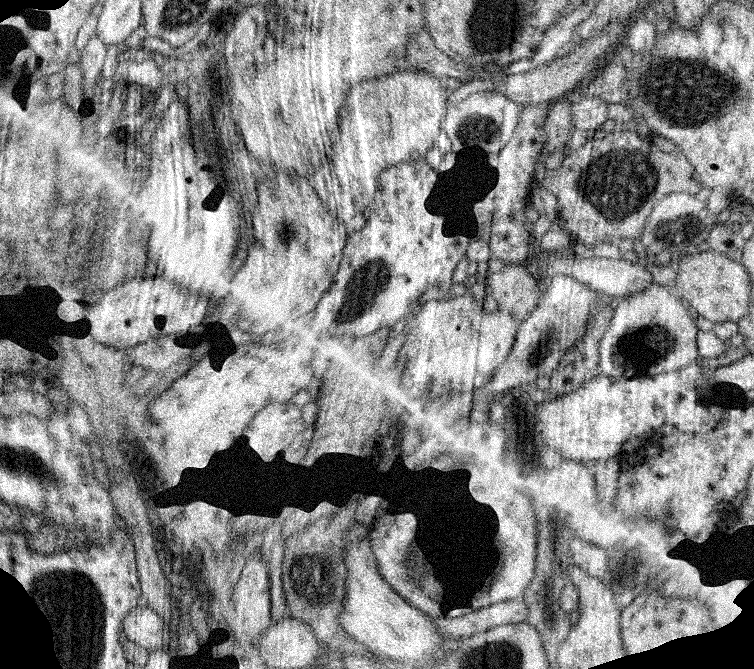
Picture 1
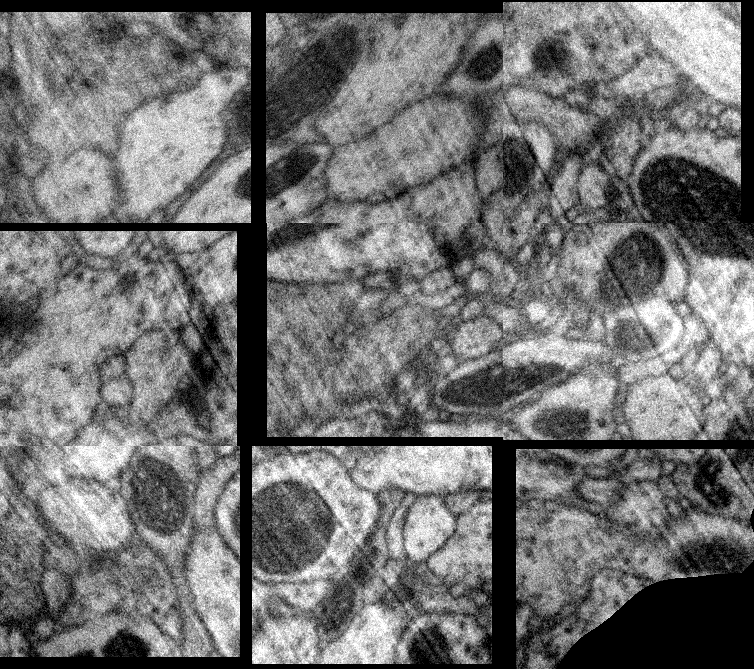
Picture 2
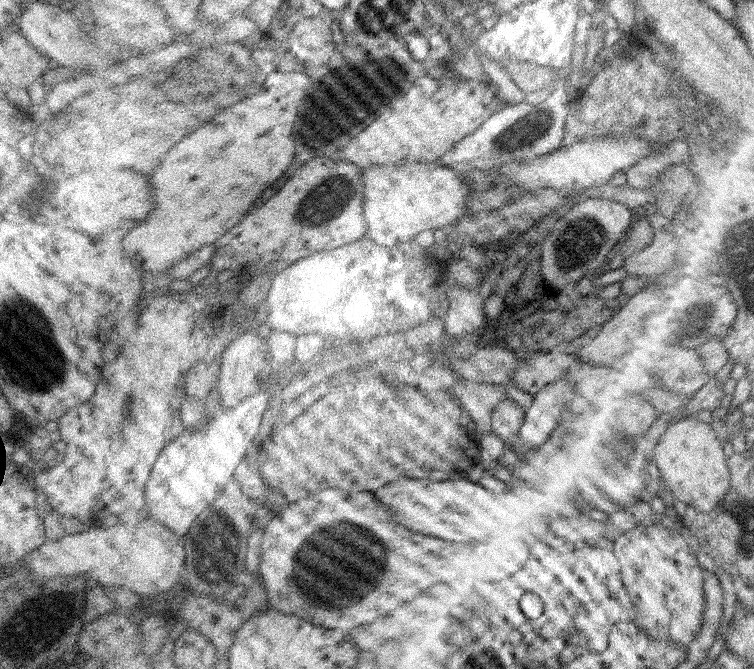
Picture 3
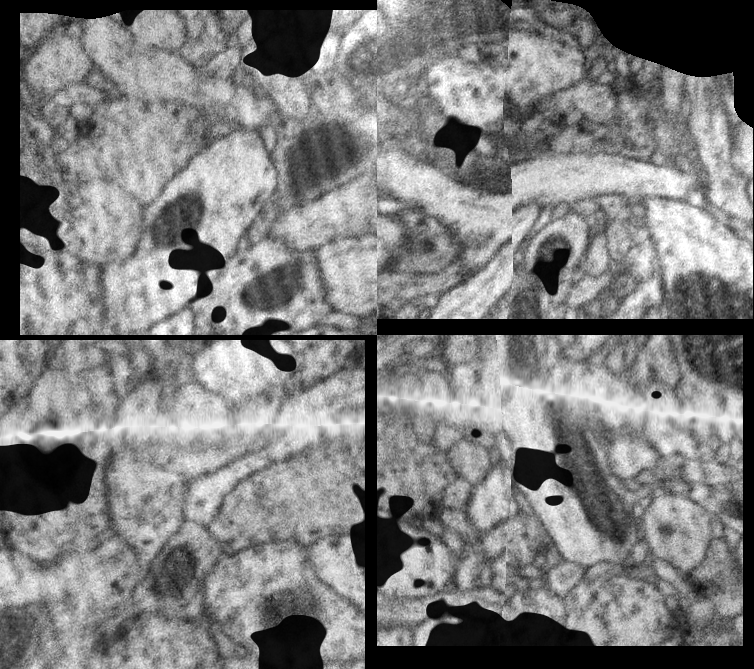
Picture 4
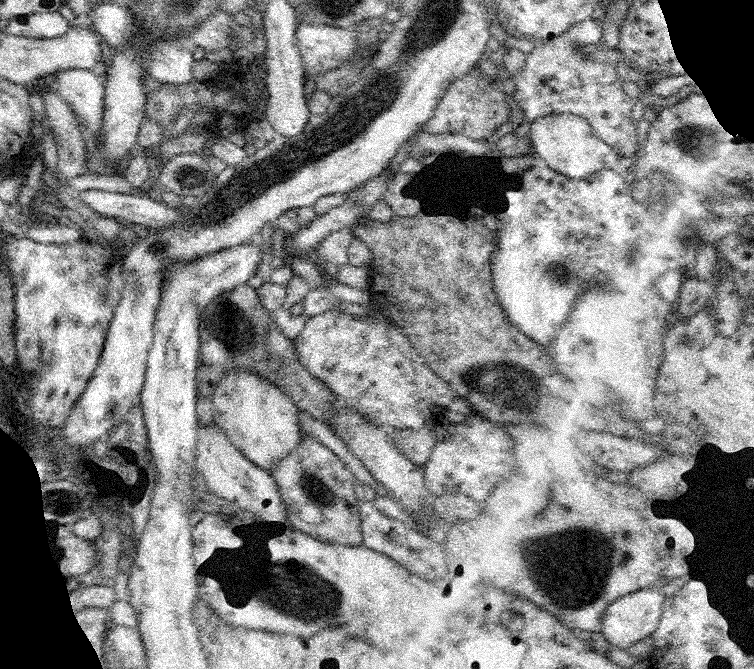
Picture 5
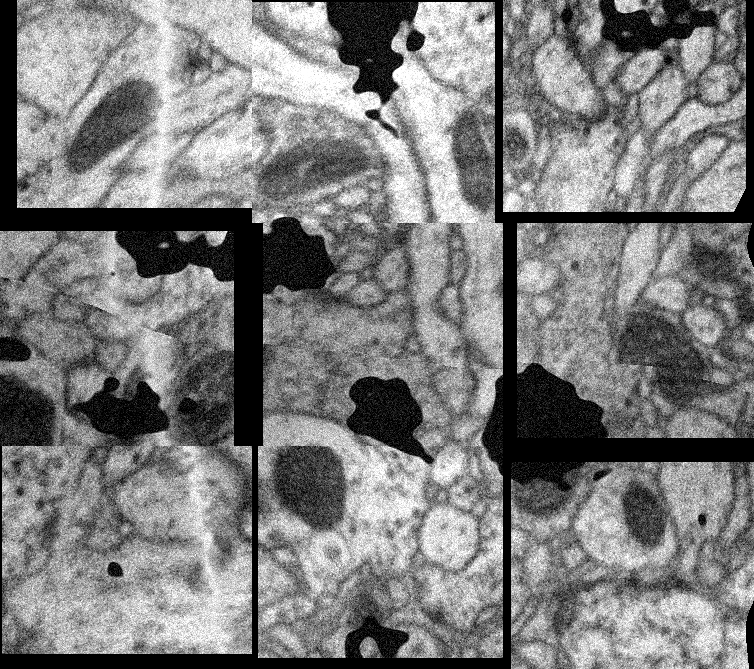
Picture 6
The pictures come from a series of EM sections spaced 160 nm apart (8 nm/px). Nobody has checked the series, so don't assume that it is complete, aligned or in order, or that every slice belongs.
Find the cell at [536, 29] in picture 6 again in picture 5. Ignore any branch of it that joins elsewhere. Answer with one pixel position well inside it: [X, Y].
[147, 209]

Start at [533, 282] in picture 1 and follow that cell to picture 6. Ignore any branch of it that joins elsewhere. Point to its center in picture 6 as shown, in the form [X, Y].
[456, 384]

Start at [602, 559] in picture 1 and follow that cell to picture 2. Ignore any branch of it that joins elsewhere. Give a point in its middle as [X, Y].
[396, 538]

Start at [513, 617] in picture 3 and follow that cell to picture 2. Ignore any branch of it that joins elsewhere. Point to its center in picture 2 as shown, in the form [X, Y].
[544, 558]

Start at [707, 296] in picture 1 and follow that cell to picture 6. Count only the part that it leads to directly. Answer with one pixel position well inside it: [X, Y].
[701, 485]

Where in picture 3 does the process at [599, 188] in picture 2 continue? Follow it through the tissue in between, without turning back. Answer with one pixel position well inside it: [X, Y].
[655, 261]

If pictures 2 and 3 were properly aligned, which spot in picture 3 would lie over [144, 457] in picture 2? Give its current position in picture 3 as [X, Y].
[211, 506]

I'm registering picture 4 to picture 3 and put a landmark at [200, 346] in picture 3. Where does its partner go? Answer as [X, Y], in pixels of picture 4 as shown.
[142, 389]

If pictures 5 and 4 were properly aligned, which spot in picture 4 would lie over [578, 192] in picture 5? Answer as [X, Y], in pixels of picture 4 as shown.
[411, 622]

